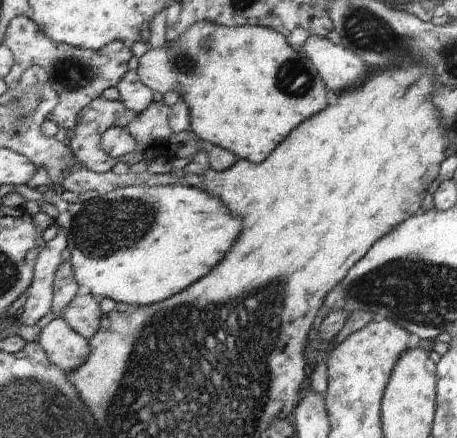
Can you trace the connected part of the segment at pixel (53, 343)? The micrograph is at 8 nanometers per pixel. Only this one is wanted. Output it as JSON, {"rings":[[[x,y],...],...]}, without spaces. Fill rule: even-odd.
{"rings":[[[60,317],[41,330],[39,343],[50,360],[67,373],[82,368],[92,356],[91,342]]]}

